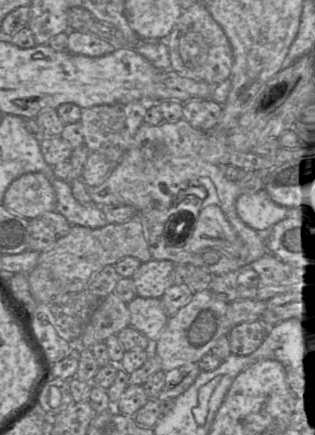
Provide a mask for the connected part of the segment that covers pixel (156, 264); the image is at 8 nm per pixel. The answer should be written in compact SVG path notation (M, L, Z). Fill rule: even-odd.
M150 260L141 263L131 279L137 295L145 298L161 298L173 282L175 264L169 260Z

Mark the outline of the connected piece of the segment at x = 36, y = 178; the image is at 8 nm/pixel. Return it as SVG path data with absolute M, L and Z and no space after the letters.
M27 173L9 185L1 203L11 212L31 220L55 210L56 193L43 173Z

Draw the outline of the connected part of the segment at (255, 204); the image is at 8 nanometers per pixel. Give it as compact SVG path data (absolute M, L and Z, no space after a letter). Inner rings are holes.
M265 190L240 195L236 211L239 218L257 232L268 232L279 221L296 214L295 209L275 203Z

